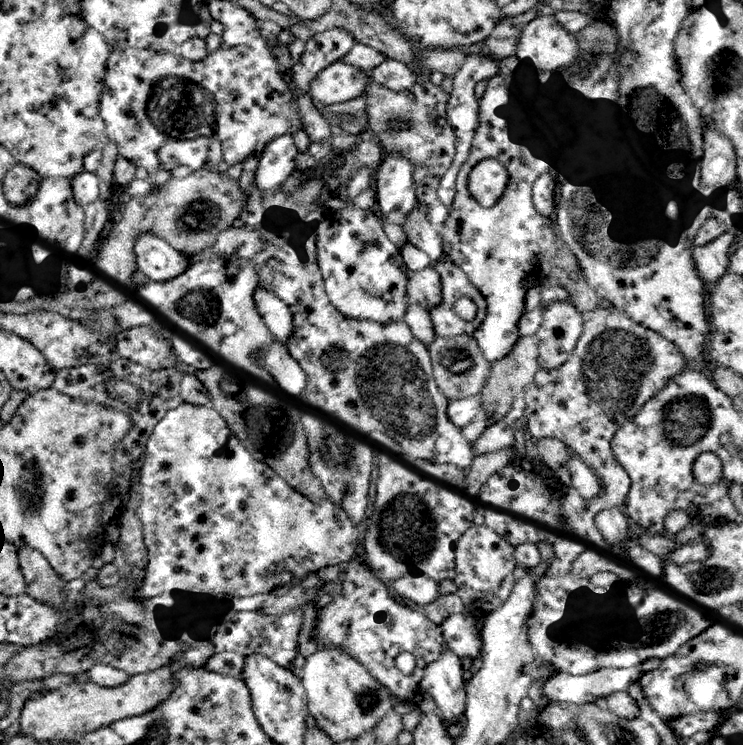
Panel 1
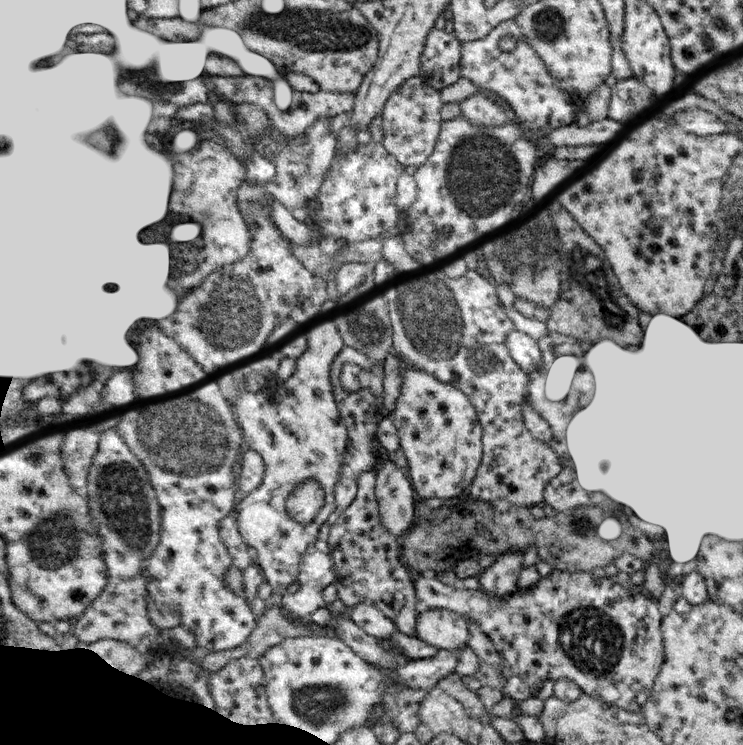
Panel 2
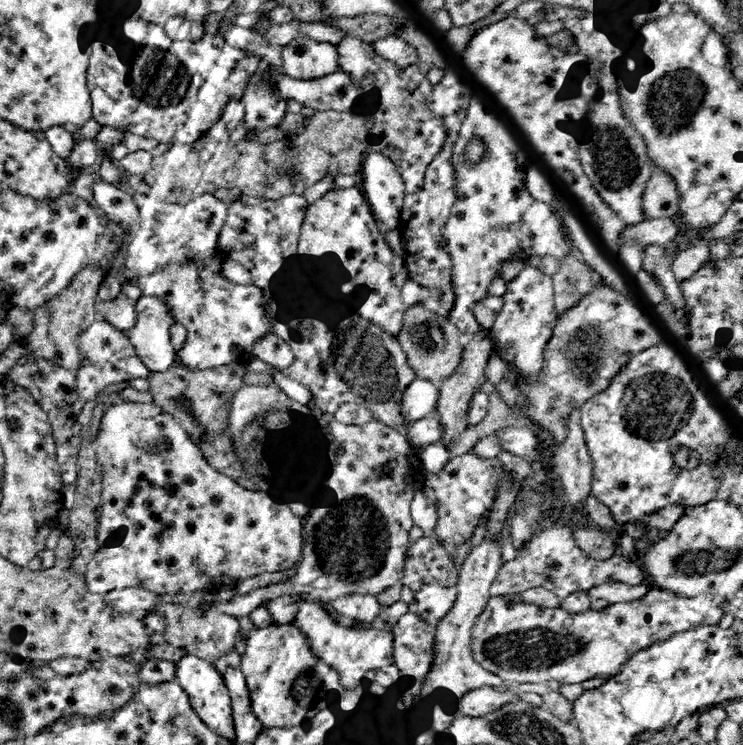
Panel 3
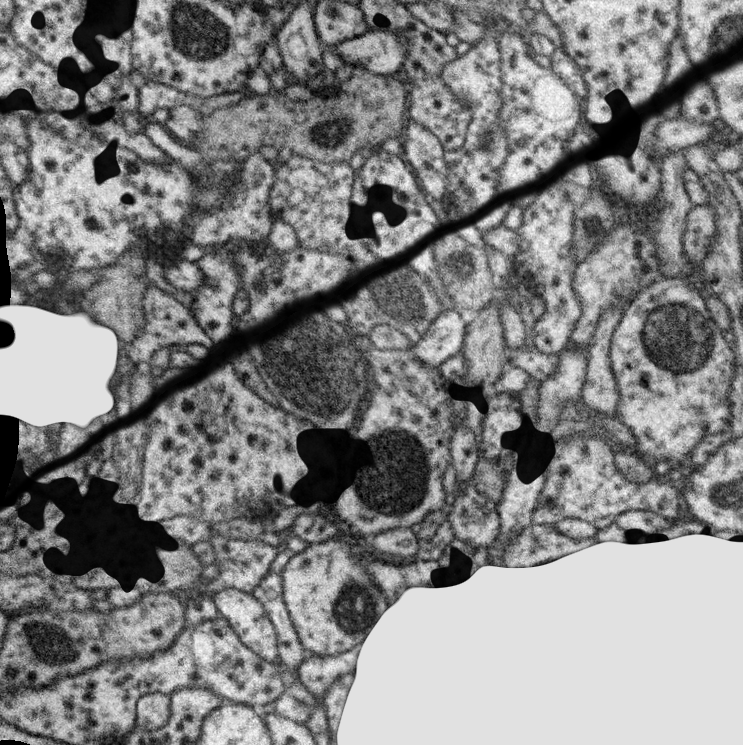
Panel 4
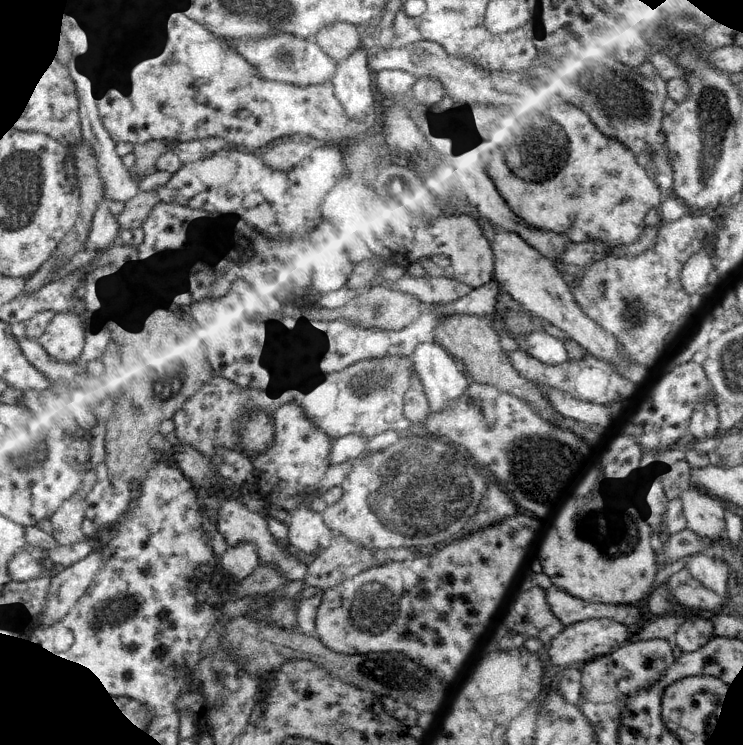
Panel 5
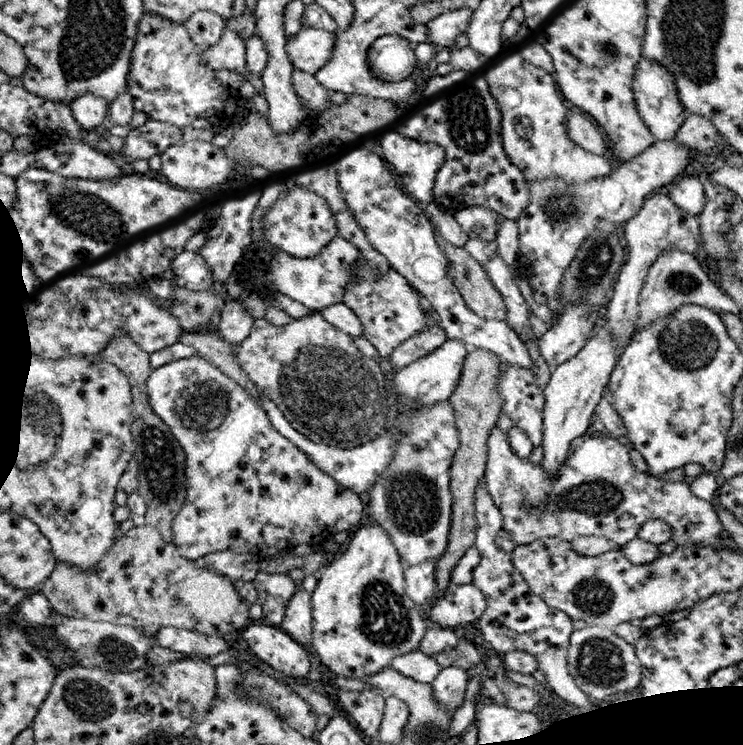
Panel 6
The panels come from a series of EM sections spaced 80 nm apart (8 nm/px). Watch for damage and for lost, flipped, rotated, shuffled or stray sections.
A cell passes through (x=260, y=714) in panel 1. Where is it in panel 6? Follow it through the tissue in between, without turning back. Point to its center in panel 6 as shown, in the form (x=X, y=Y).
(x=268, y=644)

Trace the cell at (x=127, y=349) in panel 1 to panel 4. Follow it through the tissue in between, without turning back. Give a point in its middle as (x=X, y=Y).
(x=167, y=323)

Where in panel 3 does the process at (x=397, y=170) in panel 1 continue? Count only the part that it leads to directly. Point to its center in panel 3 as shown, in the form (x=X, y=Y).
(x=382, y=188)

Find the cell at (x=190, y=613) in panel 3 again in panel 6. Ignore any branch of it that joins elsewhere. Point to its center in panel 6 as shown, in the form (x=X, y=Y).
(x=273, y=592)

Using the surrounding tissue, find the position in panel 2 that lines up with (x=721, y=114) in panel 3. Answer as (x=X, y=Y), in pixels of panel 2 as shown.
(x=16, y=512)

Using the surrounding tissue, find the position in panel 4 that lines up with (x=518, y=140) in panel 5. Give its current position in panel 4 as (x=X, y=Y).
(x=676, y=320)

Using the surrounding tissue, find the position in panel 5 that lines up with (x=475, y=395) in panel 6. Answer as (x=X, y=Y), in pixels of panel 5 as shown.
(x=480, y=361)

